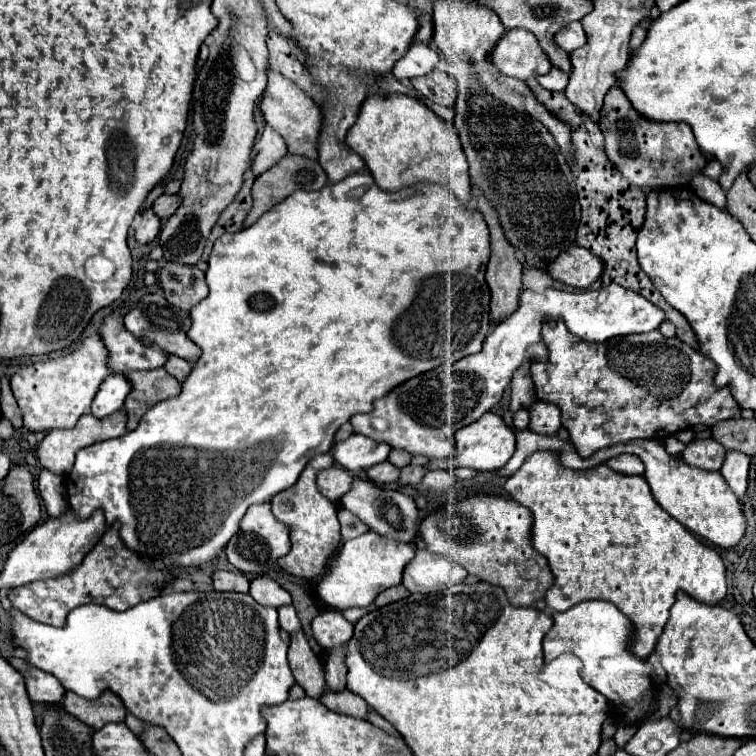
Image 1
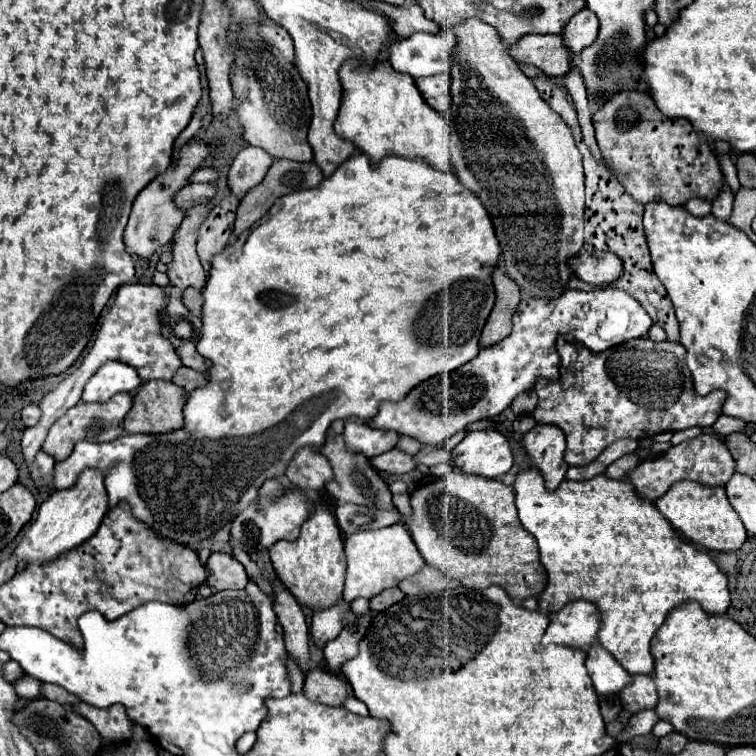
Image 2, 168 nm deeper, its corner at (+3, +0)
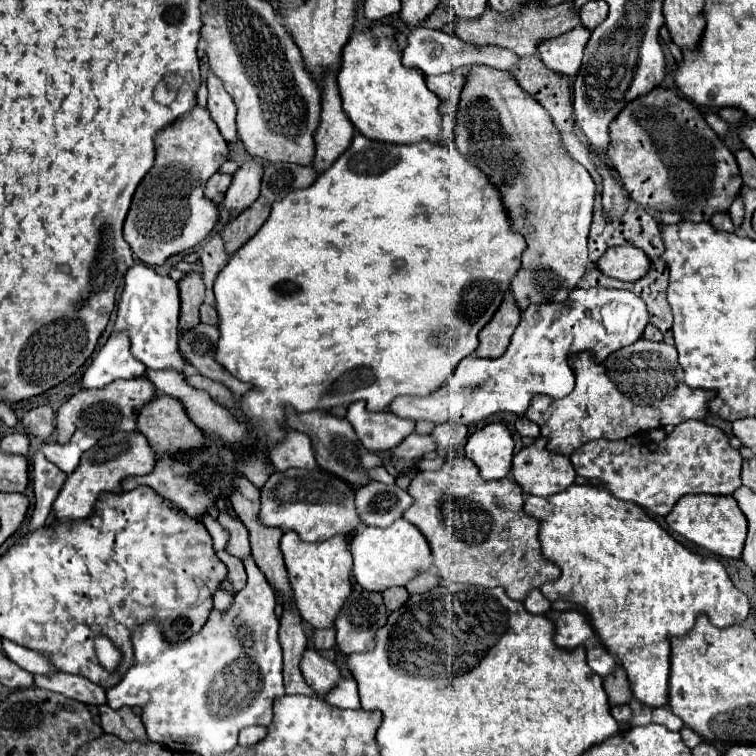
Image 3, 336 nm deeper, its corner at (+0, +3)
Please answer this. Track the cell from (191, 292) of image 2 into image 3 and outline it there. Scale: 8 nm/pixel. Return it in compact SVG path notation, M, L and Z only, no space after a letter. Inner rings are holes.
M203 304L203 306L201 306L201 322L203 322L203 324L213 324L213 326L217 326L217 324L219 324L217 310L215 310L213 306L209 306L209 304Z

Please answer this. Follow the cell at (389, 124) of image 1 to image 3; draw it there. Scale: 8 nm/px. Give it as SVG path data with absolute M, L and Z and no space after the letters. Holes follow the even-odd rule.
M377 24L363 32L353 32L343 48L343 64L337 74L337 86L343 100L343 112L353 126L371 140L415 144L421 138L441 140L439 98L425 86L419 70L401 64L401 50L407 46L407 34L391 24Z

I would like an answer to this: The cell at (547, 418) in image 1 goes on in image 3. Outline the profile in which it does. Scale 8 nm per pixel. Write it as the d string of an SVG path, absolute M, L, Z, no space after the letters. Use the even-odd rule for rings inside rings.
M537 438L515 456L511 474L523 492L533 496L557 494L571 486L577 476L569 456L549 452L543 438Z

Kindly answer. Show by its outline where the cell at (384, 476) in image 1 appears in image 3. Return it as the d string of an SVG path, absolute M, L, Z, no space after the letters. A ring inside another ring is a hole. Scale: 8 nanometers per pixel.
M413 432L411 436L407 436L397 448L393 448L393 454L401 460L419 460L423 458L425 454L429 452L435 452L437 450L437 440L433 438L433 434L417 434Z

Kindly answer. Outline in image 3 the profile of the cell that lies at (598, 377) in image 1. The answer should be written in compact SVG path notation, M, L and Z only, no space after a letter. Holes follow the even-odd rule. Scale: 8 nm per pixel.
M641 338L611 354L603 364L595 364L591 354L581 352L569 358L569 366L577 378L575 390L561 400L537 396L525 412L529 420L539 424L547 448L565 456L595 438L623 440L665 424L677 426L683 420L703 420L709 400L715 398L715 392L693 390L683 384L675 346L665 342Z

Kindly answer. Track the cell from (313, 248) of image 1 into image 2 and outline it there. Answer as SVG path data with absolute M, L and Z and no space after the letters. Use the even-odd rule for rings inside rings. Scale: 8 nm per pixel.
M358 153L354 155L352 159L348 159L348 163L342 163L334 175L330 175L328 179L324 179L320 183L320 187L316 189L304 189L304 191L296 191L296 193L290 193L290 195L284 195L280 199L276 199L276 203L272 205L272 209L264 215L262 221L258 221L260 225L254 225L252 229L244 231L234 243L226 245L220 253L216 253L212 257L212 267L210 267L210 277L206 281L206 287L202 289L202 335L198 339L198 353L208 357L212 361L212 367L208 369L208 383L204 387L198 387L194 391L188 393L188 399L184 401L184 427L178 429L178 431L168 431L168 433L160 433L160 435L122 435L110 443L90 443L90 441L78 441L72 455L68 459L64 459L62 463L56 463L54 467L54 485L56 489L70 489L78 475L84 471L84 469L98 469L98 471L104 471L104 485L106 485L106 491L108 491L108 507L112 509L116 503L120 501L126 501L132 509L132 515L142 521L144 525L148 525L150 529L154 529L160 537L164 539L170 539L170 541L176 541L180 545L192 545L194 541L204 541L208 537L212 537L218 529L222 529L224 525L232 523L234 517L244 511L256 497L258 497L258 489L262 487L264 481L268 479L276 479L276 477L282 477L288 469L288 463L292 461L292 457L302 449L302 447L312 447L312 449L322 449L324 445L324 437L326 437L326 429L332 425L332 421L336 419L348 419L348 417L358 417L362 421L368 421L372 419L376 413L378 413L378 403L380 401L400 401L404 395L408 395L408 391L412 387L416 387L418 383L422 383L424 379L430 379L432 375L438 375L438 373L448 373L448 371L454 371L458 369L460 365L468 363L470 359L474 359L480 351L480 331L488 319L488 313L492 311L494 307L494 287L492 287L492 281L490 281L490 273L492 273L492 267L498 263L498 255L500 255L500 247L498 247L498 241L496 241L496 235L492 231L492 221L488 217L488 213L484 211L482 203L476 199L476 195L470 195L466 187L462 187L458 183L458 177L454 173L442 173L442 171L436 171L434 167L428 167L424 161L420 159L404 159L404 157L386 157L382 159L376 167L372 167L372 163L368 161L366 155Z

